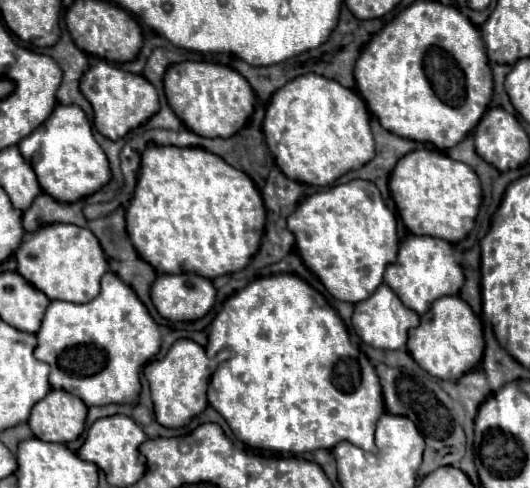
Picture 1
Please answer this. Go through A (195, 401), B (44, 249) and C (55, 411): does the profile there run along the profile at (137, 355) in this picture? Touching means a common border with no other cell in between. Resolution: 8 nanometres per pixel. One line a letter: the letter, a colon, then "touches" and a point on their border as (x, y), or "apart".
A: touches (144, 366)
B: touches (85, 302)
C: touches (72, 394)

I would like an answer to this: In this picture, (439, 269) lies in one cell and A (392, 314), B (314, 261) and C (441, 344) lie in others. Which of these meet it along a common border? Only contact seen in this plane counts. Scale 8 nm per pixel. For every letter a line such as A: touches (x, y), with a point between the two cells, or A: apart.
A: touches (400, 299)
B: touches (391, 263)
C: touches (436, 300)

